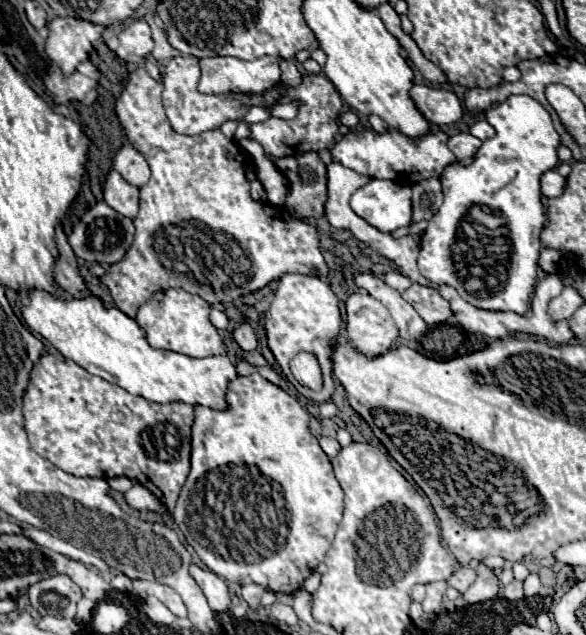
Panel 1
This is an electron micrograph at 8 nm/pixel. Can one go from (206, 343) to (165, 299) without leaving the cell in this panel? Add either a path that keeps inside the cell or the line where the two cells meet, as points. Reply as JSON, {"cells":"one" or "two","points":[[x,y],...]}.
{"cells":"one","points":[[201,343]]}

